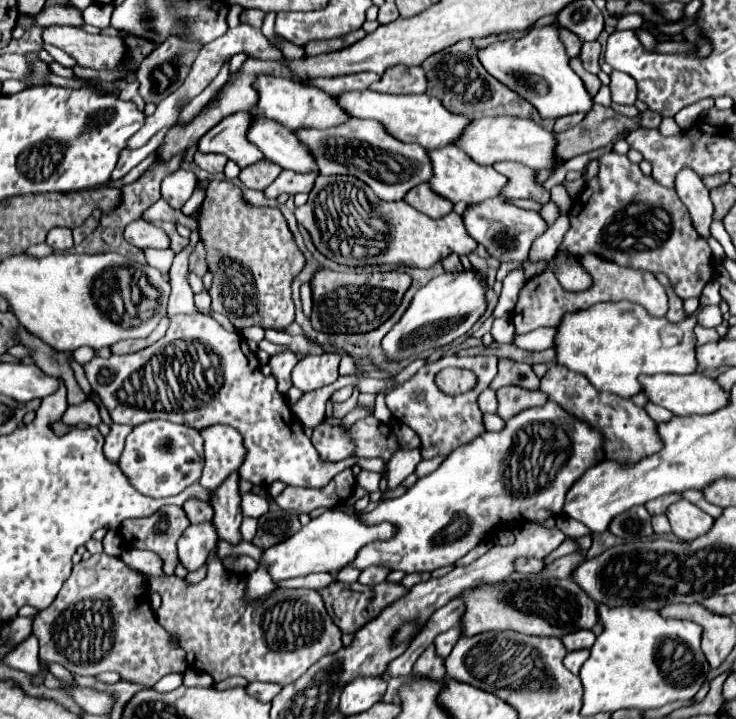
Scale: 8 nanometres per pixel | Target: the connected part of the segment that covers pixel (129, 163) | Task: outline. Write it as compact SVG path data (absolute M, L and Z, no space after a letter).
M162 129L160 133L156 133L144 147L140 147L140 149L122 149L120 151L120 161L116 163L116 169L112 171L112 179L120 179L120 177L124 177L130 169L134 169L140 161L144 161L152 151L156 151L156 147L160 145L160 141L164 139L164 133L166 133L168 129Z

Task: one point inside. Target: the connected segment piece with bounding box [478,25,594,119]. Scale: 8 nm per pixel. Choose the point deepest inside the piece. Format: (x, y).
(536, 67)

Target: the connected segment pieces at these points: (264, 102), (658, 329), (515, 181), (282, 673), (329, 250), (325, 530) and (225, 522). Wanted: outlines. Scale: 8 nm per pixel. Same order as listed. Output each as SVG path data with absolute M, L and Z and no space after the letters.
M258 75L254 87L260 95L260 103L256 109L264 117L278 121L280 125L292 131L302 129L302 127L304 129L330 129L330 127L342 125L344 121L354 119L348 111L340 107L336 97L324 93L322 89L316 89L314 85L306 85L306 83L298 83L298 81L290 81L290 79L282 79L274 75Z
M713 280L706 284L695 313L682 323L670 323L666 317L652 317L644 307L630 301L606 301L596 303L580 313L566 313L556 327L554 349L556 363L584 375L598 391L616 393L620 397L632 397L640 393L638 375L674 373L688 375L696 371L696 316L707 305L719 305L720 284Z
M502 161L502 163L494 165L494 169L508 177L508 185L502 191L502 197L534 199L540 205L546 205L550 201L550 191L546 191L544 185L536 181L538 171L528 169L520 163L512 163L512 161Z
M216 551L210 553L208 573L200 583L186 583L184 579L172 577L172 575L170 577L146 575L148 587L162 595L162 605L156 611L158 623L168 633L180 639L180 645L186 651L186 661L190 667L202 673L208 673L214 681L224 681L232 675L240 675L248 681L288 685L296 681L300 675L304 675L320 657L342 649L342 631L338 625L334 625L318 591L314 589L278 589L266 599L254 601L252 605L244 603L242 595L244 595L246 579L242 575L236 575L224 569L224 565L214 559L214 553Z
M318 175L314 189L310 191L310 199L306 201L306 205L296 209L296 221L310 233L316 249L334 263L350 267L396 263L428 269L450 253L462 257L474 253L478 247L478 243L468 237L462 217L454 211L442 219L430 219L406 201L380 201L364 183L356 183L356 189L358 193L364 191L374 215L384 221L384 231L372 229L368 225L370 211L366 211L358 201L348 199L346 193L350 193L350 175Z
M326 511L320 517L312 519L306 527L302 527L298 533L282 541L280 545L272 545L270 549L264 549L260 563L266 565L270 577L274 581L282 579L292 579L316 571L328 571L328 573L338 573L346 563L350 563L358 549L370 541L386 541L394 535L394 527L390 523L380 523L380 525L364 525L358 521L356 515L346 515L340 511Z
M238 471L220 485L220 489L212 491L210 505L214 509L214 525L220 539L238 543L240 541L240 521L242 521L242 495L240 495L240 475Z

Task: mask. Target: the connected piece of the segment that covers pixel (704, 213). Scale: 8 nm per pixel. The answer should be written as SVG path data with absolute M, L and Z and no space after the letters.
M682 169L676 177L676 193L680 201L686 205L698 233L702 237L708 237L708 229L712 223L712 201L700 177L690 169Z

